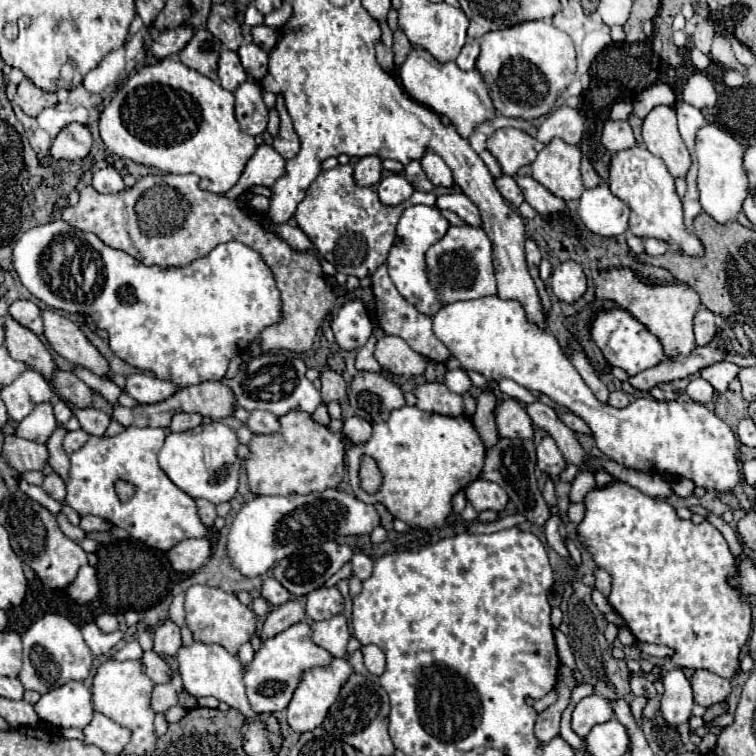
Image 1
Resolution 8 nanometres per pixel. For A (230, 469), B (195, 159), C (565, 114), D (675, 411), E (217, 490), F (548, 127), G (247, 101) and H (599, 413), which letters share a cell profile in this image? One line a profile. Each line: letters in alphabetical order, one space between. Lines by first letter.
A E
B
C F
D H
G

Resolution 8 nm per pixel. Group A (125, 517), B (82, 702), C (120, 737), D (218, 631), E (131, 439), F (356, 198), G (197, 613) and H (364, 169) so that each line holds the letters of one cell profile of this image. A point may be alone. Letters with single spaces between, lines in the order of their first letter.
A E
B
C
D G
F
H

